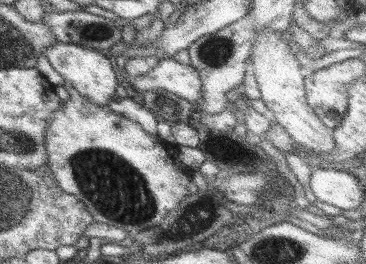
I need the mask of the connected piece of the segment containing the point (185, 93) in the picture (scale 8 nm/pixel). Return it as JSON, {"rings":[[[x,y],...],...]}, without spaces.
{"rings":[[[162,58],[145,74],[127,81],[138,93],[159,89],[191,104],[200,98],[198,72],[192,66],[177,63],[174,59]]]}

